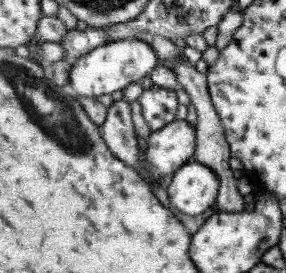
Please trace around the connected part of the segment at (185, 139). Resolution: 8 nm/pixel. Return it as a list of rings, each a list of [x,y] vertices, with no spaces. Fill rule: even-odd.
[[[175,120],[165,128],[152,132],[147,141],[145,160],[147,161],[149,180],[163,180],[167,176],[173,176],[179,168],[187,164],[194,154],[197,146],[196,125],[191,126],[187,120]]]

